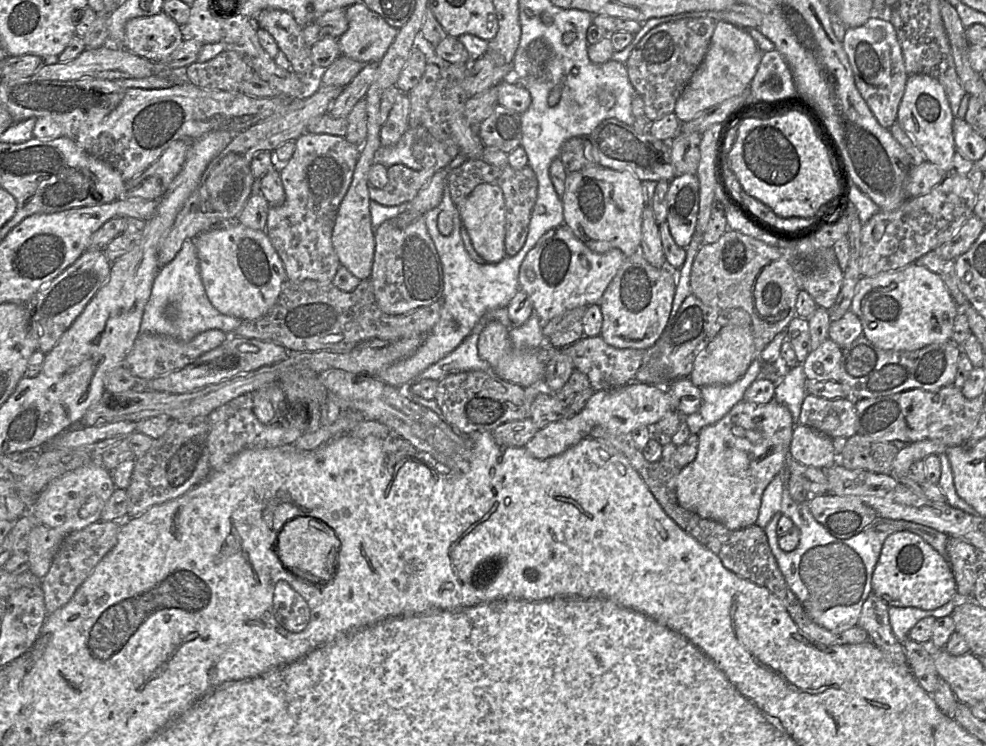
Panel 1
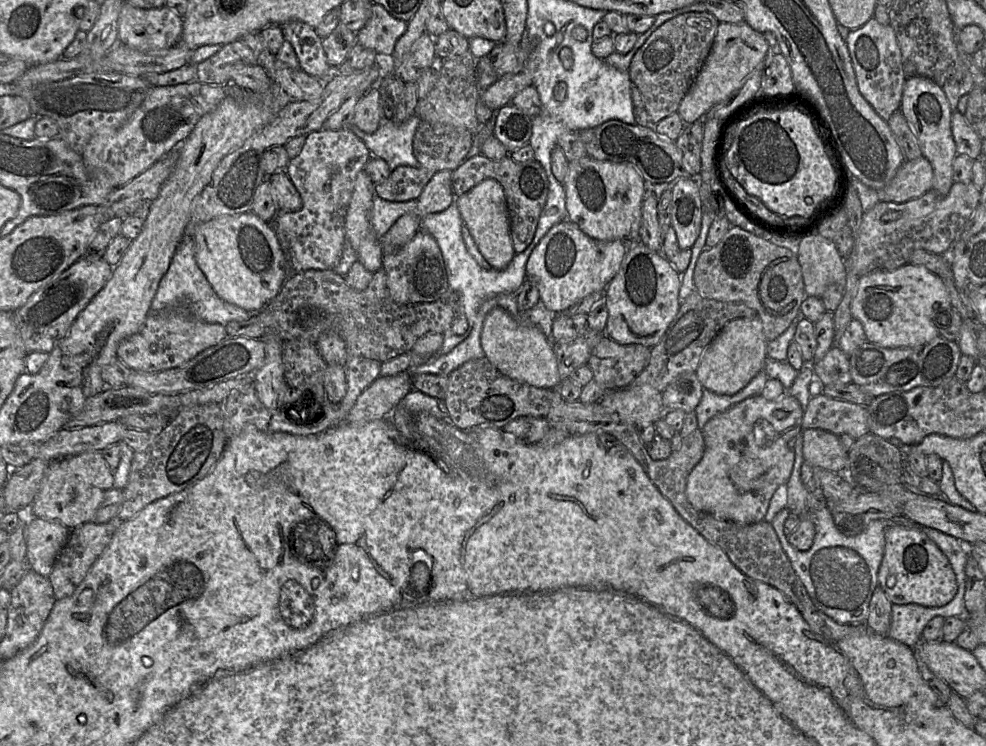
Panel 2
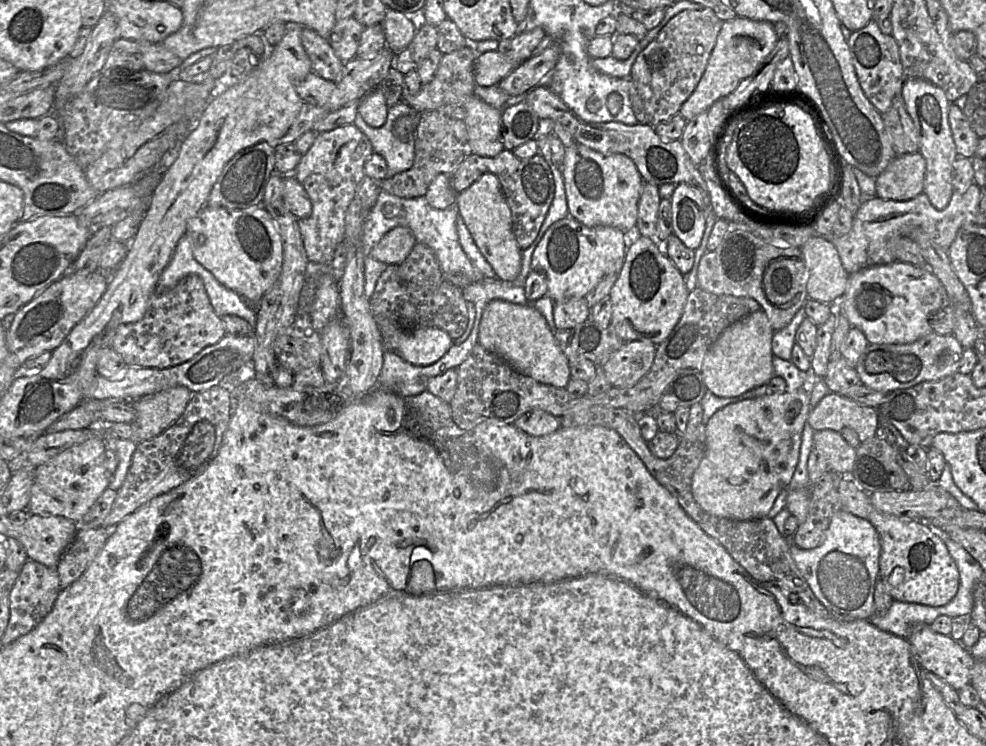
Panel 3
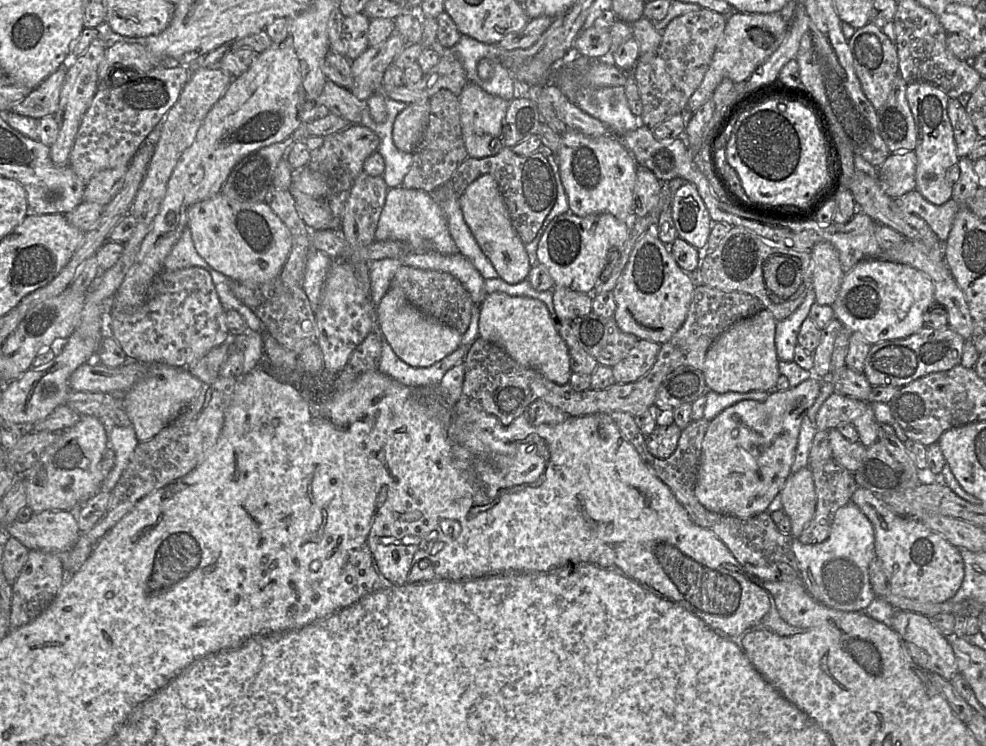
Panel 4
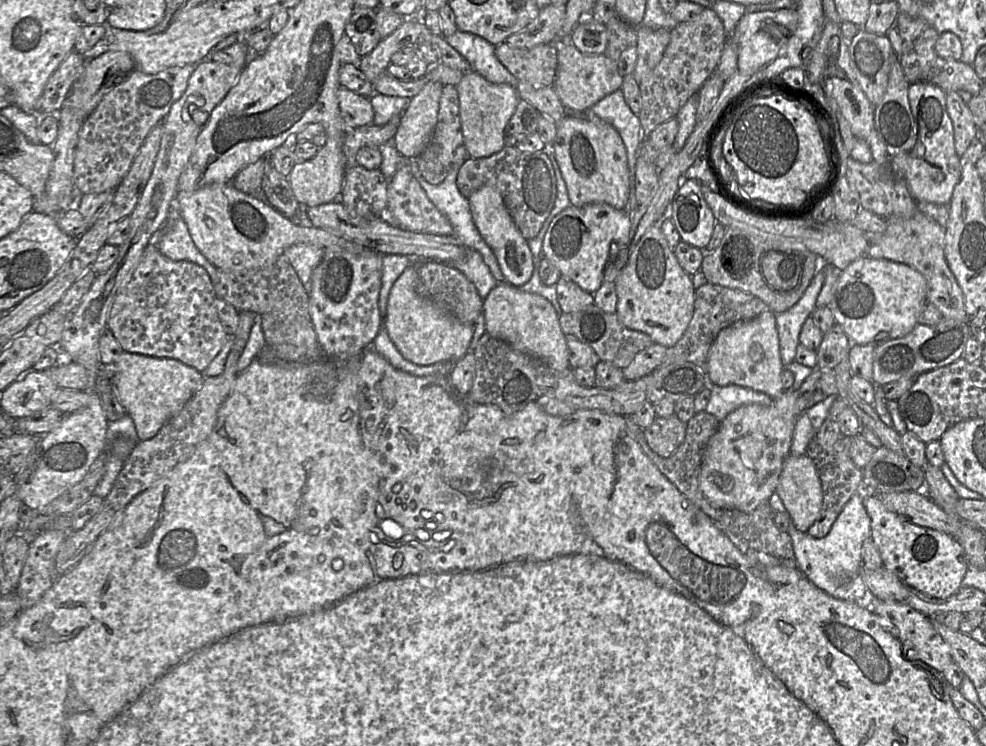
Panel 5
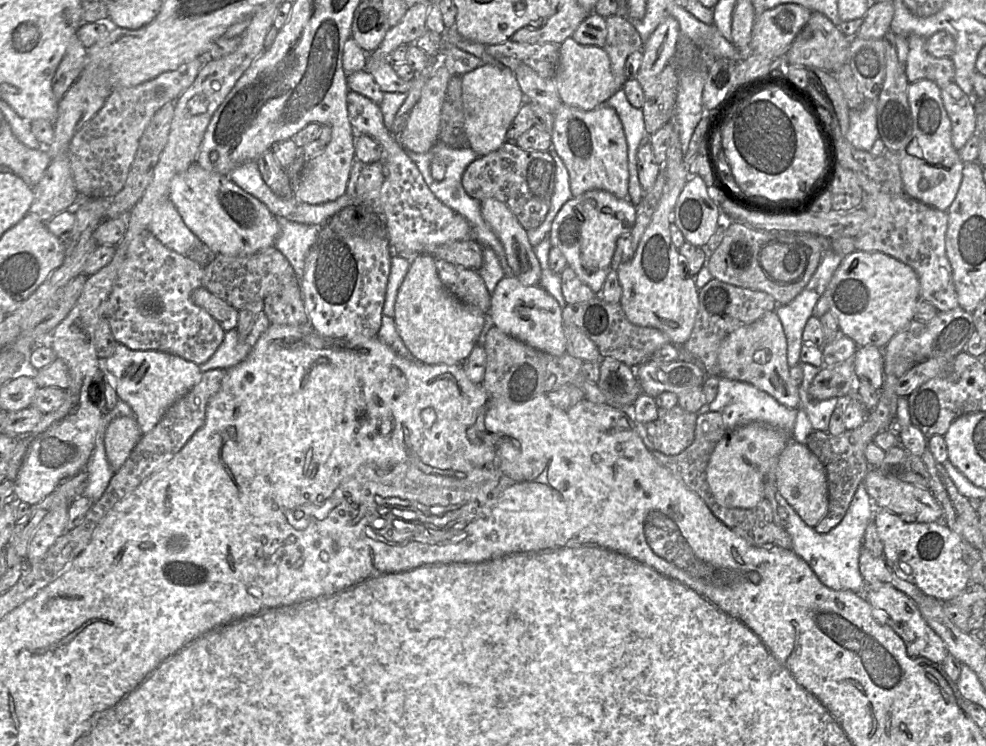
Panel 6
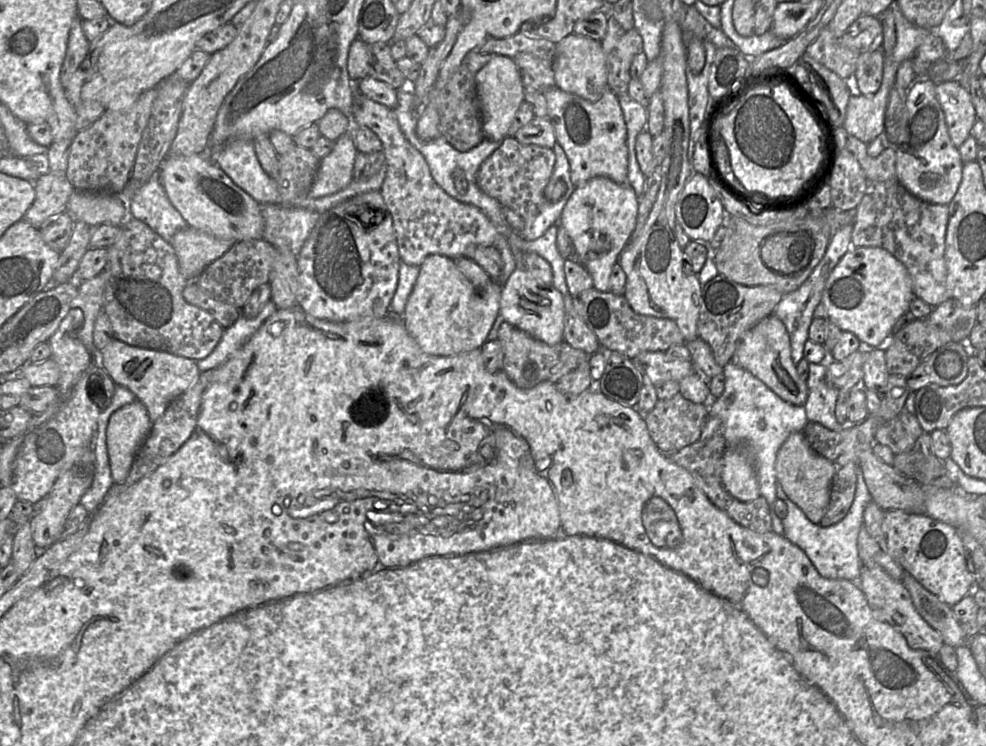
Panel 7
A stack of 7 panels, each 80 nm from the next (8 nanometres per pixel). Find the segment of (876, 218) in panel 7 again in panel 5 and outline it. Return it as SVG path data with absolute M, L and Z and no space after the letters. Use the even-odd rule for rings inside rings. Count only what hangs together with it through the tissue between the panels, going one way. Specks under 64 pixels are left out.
M917 211L911 218L890 217L882 239L870 244L867 255L906 264L920 272L927 281L927 301L932 303L943 318L967 322L964 297L945 259L945 230L935 221Z

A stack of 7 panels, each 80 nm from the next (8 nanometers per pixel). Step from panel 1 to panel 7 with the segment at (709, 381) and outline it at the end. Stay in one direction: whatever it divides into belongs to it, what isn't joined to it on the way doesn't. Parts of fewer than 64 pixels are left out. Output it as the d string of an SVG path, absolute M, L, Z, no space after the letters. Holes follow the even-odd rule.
M774 313L744 334L730 362L752 373L789 404L804 406L808 398L808 386L806 380L799 376L793 362L787 329Z

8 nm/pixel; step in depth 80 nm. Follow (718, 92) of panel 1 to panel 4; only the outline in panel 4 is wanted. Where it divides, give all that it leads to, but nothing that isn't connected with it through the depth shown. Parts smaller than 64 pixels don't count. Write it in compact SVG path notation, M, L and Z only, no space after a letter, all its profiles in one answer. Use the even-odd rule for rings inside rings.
M733 11L726 16L726 25L721 40L703 80L688 101L686 115L695 113L712 99L715 89L724 79L729 79L735 84L743 84L777 50L787 30L788 25L779 12L749 14Z

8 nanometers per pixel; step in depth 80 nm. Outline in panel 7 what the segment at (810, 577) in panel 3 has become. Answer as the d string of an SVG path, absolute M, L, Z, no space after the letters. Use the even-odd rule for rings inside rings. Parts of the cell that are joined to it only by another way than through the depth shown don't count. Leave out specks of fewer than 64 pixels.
M858 465L856 466L856 475L856 491L849 511L842 520L828 527L812 523L783 491L784 496L788 499L785 503L789 512L783 519L782 535L803 550L819 574L827 579L857 582L862 572L863 566L858 554L857 539L863 525L864 510L872 498L865 484L862 469Z

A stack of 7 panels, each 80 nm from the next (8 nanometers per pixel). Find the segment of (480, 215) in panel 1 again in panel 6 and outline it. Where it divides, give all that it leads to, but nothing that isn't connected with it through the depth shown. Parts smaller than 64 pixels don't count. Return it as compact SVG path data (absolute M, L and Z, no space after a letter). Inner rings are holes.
M494 198L480 201L481 215L500 240L511 275L523 285L538 285L541 266L529 242L527 231L506 204Z

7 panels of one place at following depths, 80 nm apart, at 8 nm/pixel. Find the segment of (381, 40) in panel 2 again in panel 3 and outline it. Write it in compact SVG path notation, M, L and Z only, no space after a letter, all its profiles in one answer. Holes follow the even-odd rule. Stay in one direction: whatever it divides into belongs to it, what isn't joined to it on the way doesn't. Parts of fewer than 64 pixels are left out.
M387 9L380 25L385 34L386 46L396 55L411 43L418 30L406 14L392 9Z

